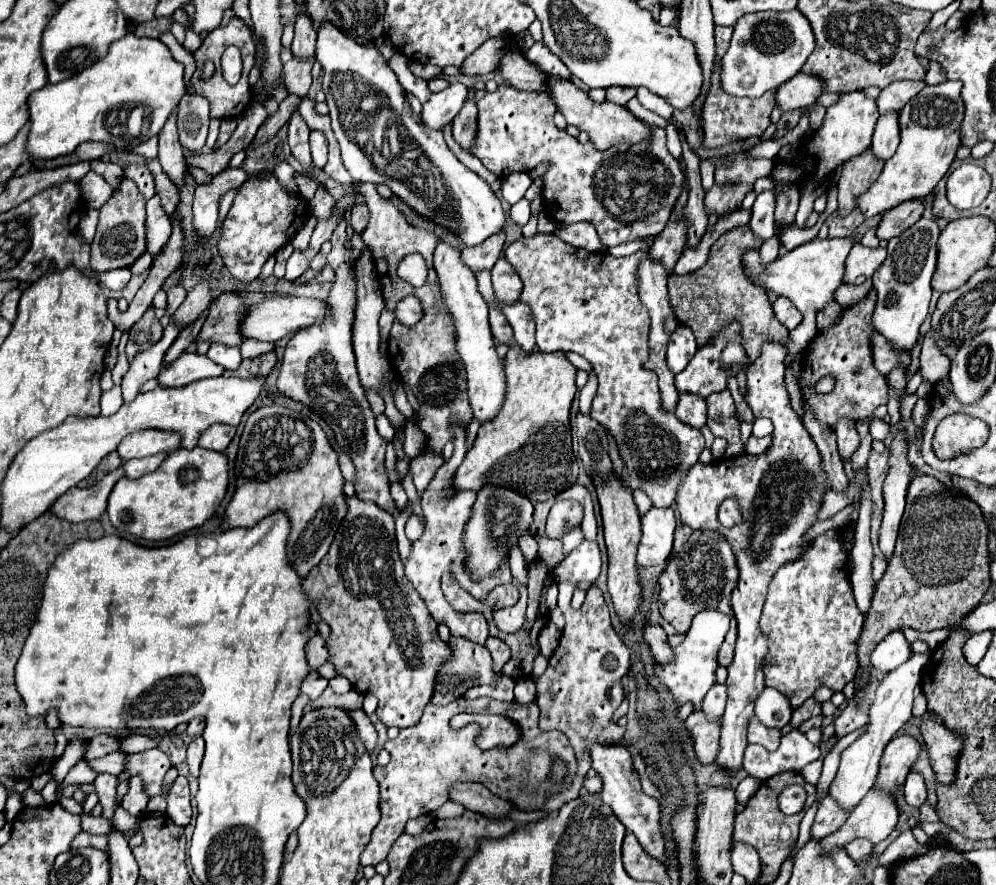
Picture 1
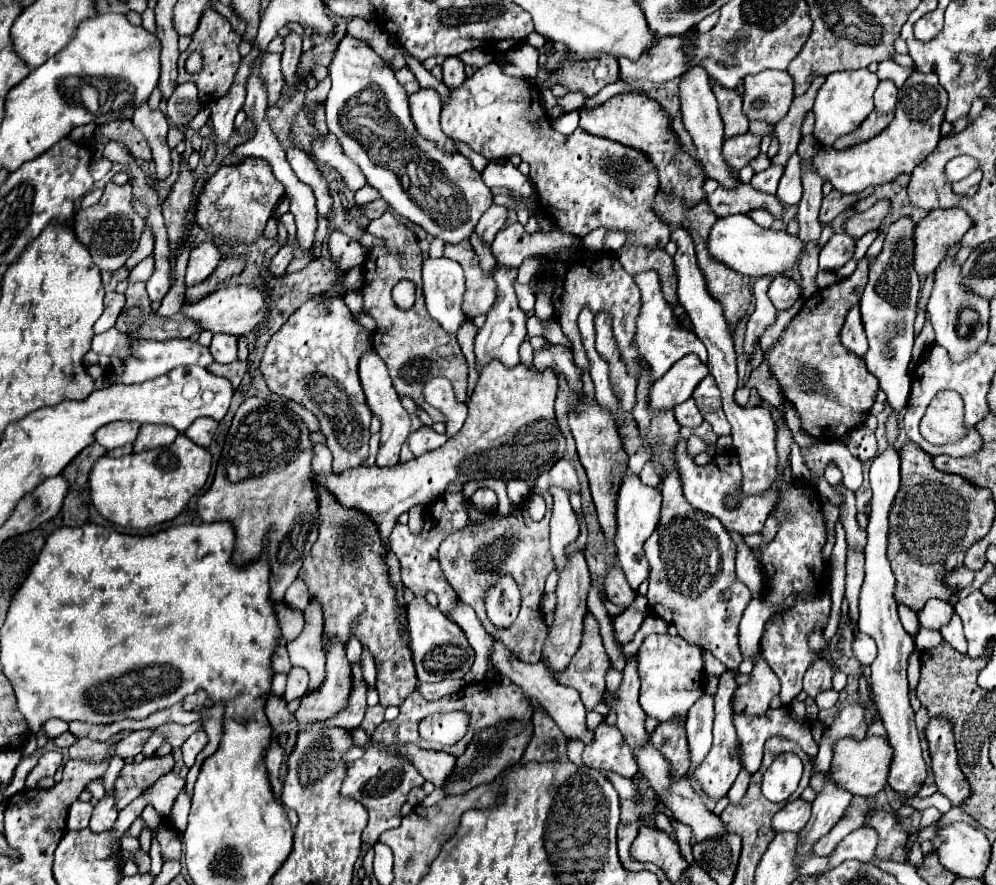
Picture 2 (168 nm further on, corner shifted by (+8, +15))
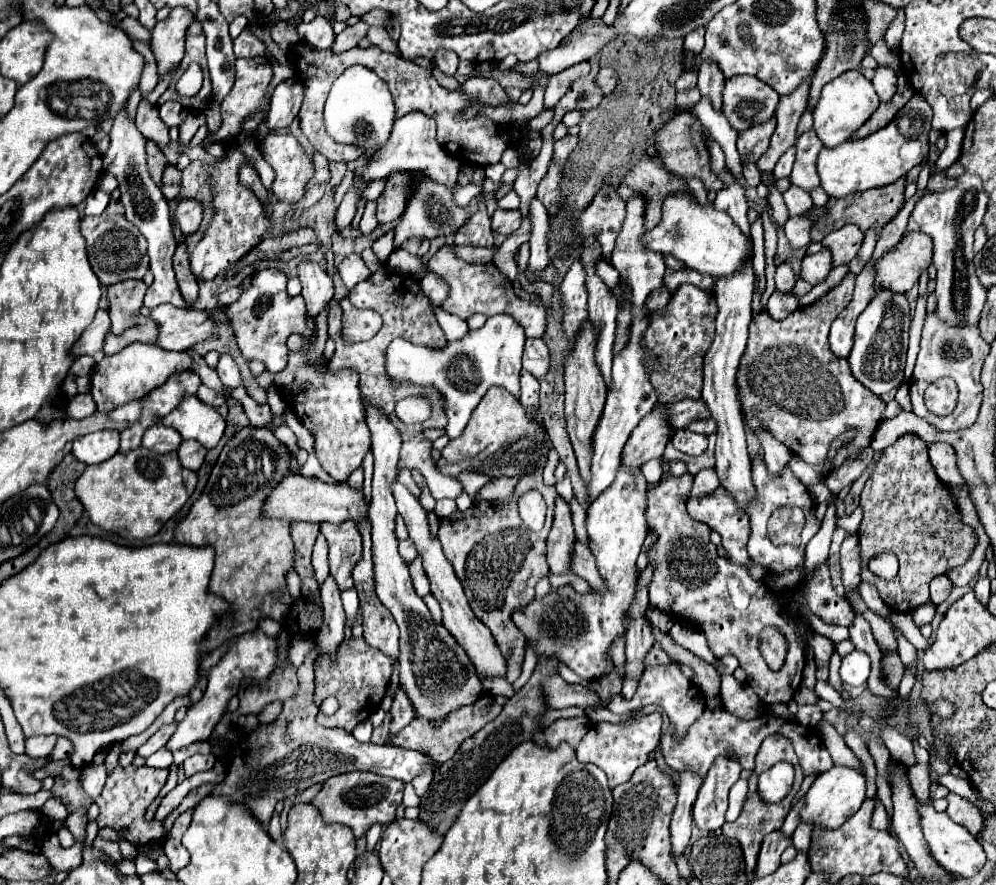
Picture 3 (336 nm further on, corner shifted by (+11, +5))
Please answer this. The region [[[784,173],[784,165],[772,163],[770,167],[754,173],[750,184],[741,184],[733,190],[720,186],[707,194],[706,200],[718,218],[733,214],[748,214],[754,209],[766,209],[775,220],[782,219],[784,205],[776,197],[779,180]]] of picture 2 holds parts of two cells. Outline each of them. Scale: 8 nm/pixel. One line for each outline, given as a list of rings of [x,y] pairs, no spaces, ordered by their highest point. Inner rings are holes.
[[[772,163],[770,167],[761,171],[760,173],[754,173],[750,181],[750,185],[757,191],[767,194],[776,194],[779,180],[784,173],[784,165]]]
[[[741,184],[733,190],[719,186],[713,193],[707,194],[706,200],[718,218],[739,213],[748,214],[754,209],[766,209],[775,220],[779,220],[785,213],[784,205],[776,194],[761,193],[750,184]]]

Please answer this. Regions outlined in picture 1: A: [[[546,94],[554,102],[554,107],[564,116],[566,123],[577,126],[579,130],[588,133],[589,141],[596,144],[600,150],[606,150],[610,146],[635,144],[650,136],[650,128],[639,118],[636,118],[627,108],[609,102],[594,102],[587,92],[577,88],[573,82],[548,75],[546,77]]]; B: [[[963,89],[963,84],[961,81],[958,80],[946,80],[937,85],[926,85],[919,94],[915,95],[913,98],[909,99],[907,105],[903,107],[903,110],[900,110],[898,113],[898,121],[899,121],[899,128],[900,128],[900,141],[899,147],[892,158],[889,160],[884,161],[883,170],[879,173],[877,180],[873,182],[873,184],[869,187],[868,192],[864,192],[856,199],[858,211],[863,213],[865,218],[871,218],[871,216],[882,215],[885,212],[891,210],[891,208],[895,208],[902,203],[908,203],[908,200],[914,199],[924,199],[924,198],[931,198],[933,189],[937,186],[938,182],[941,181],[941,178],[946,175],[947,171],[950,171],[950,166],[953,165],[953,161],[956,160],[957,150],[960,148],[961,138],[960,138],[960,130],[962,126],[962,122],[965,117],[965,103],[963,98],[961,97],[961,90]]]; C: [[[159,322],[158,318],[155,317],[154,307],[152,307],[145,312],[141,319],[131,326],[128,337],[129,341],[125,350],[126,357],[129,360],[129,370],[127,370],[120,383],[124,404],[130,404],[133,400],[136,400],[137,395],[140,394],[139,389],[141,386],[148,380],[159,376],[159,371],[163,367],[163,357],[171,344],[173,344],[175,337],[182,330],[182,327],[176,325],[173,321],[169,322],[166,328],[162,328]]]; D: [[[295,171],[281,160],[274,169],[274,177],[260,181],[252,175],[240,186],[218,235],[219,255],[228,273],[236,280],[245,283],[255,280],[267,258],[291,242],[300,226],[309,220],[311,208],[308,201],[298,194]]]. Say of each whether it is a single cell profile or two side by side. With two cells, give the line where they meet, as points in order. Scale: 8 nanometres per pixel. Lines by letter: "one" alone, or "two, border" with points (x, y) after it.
A: one
B: one
C: two, border (164, 328), (162, 335), (153, 345), (141, 351), (129, 361)
D: two, border (274, 177), (285, 188), (297, 194)

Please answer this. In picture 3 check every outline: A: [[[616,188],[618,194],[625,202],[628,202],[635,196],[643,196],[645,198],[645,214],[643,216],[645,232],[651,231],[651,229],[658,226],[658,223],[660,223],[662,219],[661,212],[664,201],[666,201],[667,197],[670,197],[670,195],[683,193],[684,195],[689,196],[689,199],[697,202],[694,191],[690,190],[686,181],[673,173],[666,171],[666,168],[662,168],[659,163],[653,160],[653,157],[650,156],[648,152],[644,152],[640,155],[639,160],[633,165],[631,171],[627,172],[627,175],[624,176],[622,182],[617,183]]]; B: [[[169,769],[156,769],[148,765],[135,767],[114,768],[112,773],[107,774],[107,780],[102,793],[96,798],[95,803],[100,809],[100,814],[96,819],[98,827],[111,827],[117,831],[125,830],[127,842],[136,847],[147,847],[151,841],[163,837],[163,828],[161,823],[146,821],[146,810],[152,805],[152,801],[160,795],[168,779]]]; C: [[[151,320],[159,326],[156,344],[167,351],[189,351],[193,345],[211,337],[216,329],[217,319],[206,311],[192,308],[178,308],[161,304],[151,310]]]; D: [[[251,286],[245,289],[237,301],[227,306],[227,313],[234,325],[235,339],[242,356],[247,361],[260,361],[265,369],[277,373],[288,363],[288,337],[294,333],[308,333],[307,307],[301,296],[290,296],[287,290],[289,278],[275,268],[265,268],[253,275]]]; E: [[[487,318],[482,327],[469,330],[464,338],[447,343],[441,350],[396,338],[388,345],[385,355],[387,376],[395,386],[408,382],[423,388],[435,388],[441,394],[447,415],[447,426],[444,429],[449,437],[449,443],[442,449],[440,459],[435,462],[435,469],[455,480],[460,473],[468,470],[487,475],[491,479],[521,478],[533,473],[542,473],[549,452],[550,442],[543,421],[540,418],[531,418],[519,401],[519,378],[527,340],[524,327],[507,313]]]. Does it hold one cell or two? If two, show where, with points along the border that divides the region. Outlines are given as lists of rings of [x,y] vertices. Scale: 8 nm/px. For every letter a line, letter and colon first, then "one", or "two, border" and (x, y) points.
A: one
B: one
C: one
D: one
E: two, border (518, 397), (498, 385), (492, 386), (473, 409), (461, 434), (449, 440)

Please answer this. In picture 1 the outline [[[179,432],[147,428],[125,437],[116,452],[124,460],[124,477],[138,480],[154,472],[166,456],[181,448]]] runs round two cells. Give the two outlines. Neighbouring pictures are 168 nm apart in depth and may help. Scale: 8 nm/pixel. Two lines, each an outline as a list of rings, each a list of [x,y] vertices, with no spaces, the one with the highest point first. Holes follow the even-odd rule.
[[[147,428],[132,432],[125,437],[116,452],[122,460],[132,458],[147,458],[151,456],[170,454],[181,448],[182,437],[179,432]]]
[[[161,454],[147,458],[132,458],[124,461],[122,467],[124,469],[124,477],[131,480],[138,480],[141,476],[154,472],[160,464],[163,463],[168,454]]]

